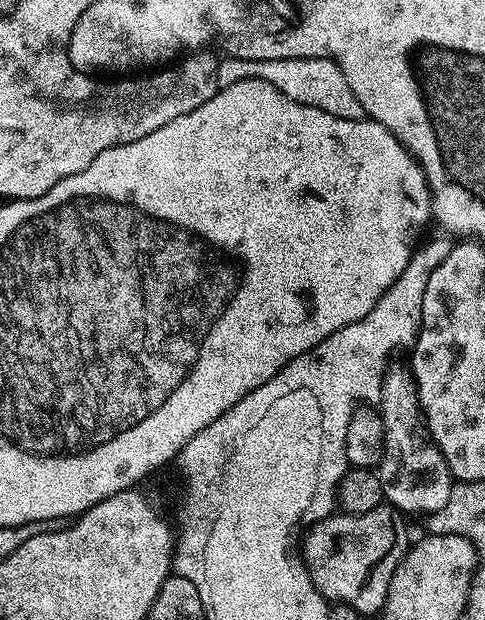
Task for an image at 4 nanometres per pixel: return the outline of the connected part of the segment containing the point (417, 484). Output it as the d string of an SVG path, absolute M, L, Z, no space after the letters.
M392 367L385 374L378 412L386 431L386 451L378 470L385 502L404 515L431 515L442 511L442 507L446 507L446 499L450 499L454 478L422 424L420 400L407 368Z

